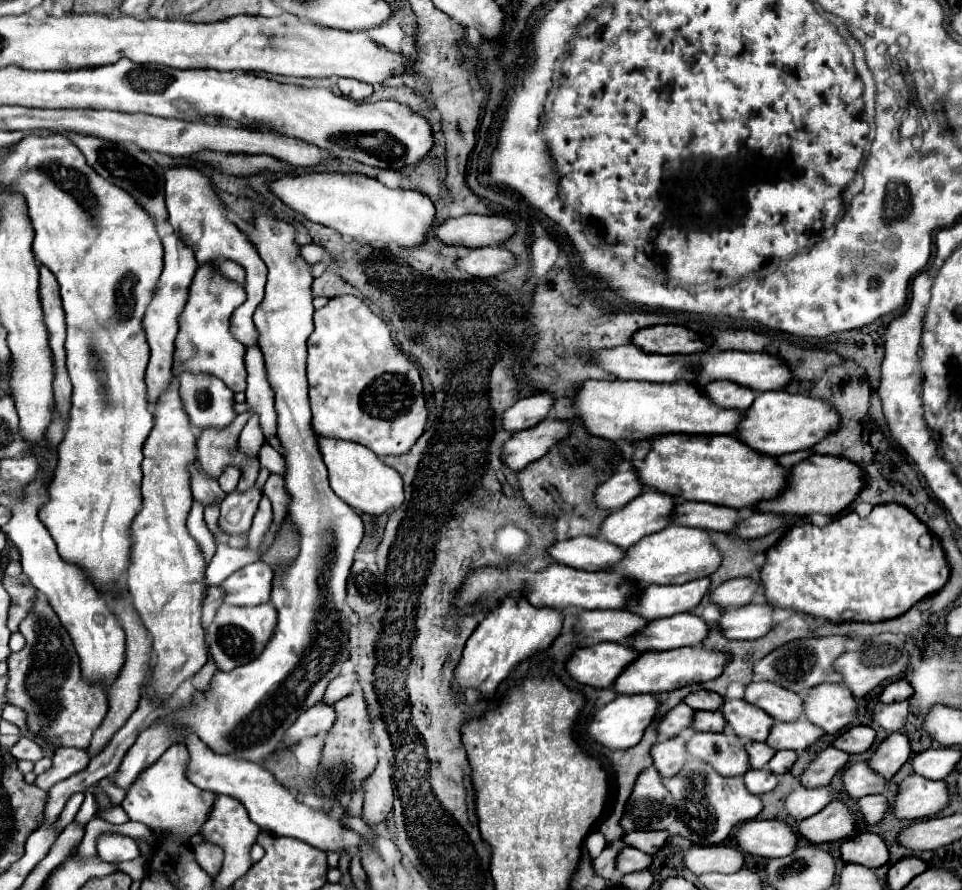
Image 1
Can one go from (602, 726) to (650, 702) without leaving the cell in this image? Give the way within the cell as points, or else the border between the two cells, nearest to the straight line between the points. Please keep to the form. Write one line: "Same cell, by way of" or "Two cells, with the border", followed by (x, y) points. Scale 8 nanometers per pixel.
Same cell, by way of (626, 716)

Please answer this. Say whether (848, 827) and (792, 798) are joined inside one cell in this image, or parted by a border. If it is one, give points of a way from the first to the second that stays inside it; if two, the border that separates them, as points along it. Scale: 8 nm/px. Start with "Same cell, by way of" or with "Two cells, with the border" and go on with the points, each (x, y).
Two cells, with the border (799, 822), (804, 821), (807, 817), (815, 816), (834, 800)

